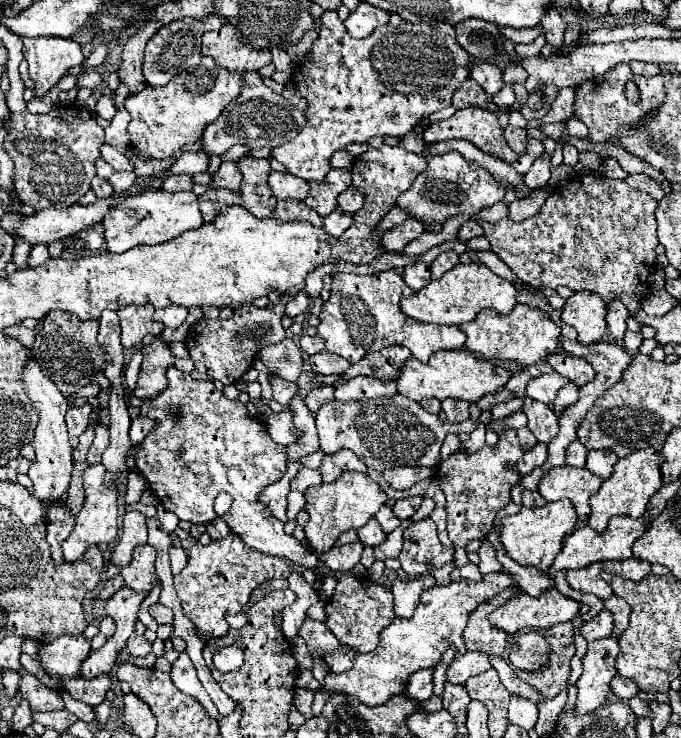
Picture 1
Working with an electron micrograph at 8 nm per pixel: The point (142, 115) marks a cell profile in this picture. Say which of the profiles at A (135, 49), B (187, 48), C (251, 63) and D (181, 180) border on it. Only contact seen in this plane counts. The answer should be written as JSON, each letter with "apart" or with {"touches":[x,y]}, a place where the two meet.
{"A":{"touches":[139,90]},"B":{"touches":[175,75]},"C":{"touches":[220,65]},"D":"apart"}

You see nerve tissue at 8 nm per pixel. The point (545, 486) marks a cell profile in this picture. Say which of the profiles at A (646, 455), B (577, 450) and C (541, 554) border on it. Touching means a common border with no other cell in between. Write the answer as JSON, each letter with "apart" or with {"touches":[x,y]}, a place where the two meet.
{"A":{"touches":[590,497]},"B":{"touches":[574,466]},"C":{"touches":[568,500]}}

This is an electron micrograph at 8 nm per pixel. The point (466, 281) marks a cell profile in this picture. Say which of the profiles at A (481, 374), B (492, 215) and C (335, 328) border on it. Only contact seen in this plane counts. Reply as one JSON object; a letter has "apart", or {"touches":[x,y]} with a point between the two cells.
{"A":"apart","B":"apart","C":{"touches":[418,319]}}

